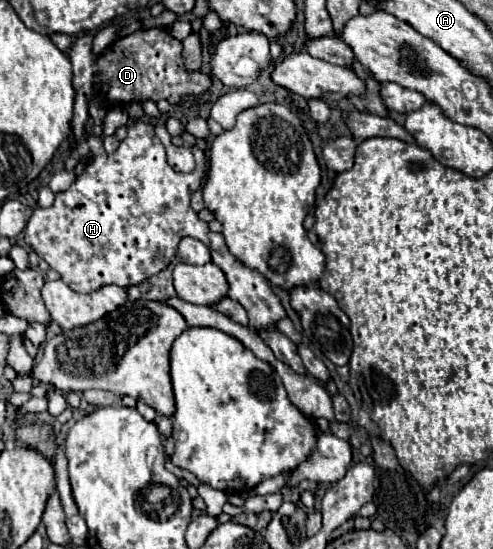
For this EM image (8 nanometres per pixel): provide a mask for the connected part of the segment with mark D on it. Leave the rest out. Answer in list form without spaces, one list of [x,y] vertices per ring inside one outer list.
[[[164,29],[136,31],[124,39],[114,41],[100,59],[92,57],[92,35],[82,35],[74,41],[70,49],[70,61],[74,71],[74,135],[82,139],[84,123],[88,119],[88,101],[96,89],[100,89],[104,101],[108,103],[130,103],[144,99],[168,99],[172,105],[180,101],[182,95],[200,95],[204,93],[212,79],[200,71],[186,73],[182,65],[182,45],[178,39],[172,39]]]

